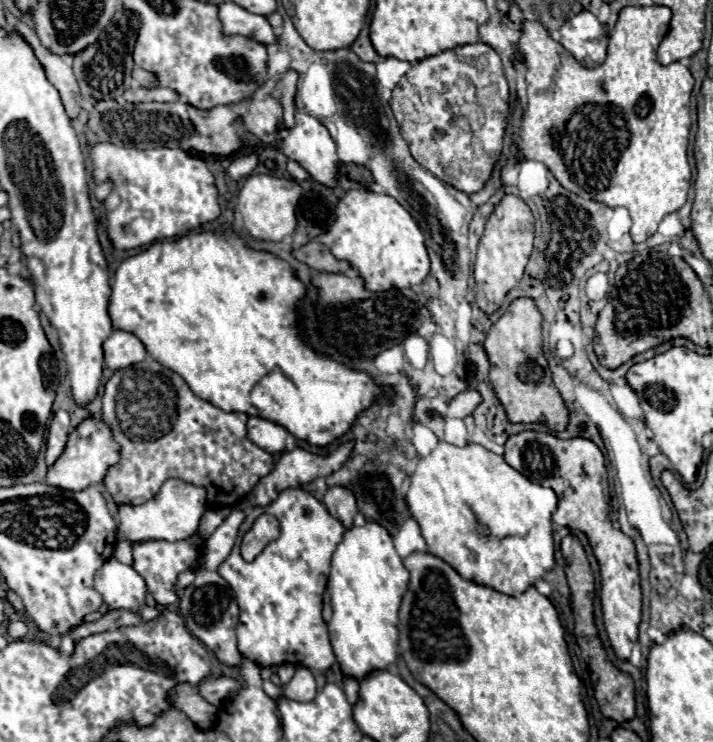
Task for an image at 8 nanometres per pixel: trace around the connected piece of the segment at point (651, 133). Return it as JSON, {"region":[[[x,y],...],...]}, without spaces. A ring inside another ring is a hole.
{"region":[[[652,5],[652,7],[624,7],[620,11],[616,27],[610,33],[606,61],[594,69],[582,67],[560,43],[552,41],[548,31],[538,21],[524,21],[522,23],[522,37],[518,41],[518,51],[520,51],[524,65],[526,65],[526,83],[528,83],[528,109],[524,111],[522,125],[520,125],[518,161],[532,159],[532,161],[544,163],[550,169],[550,173],[556,177],[556,181],[560,181],[560,185],[564,185],[564,189],[568,189],[570,193],[576,193],[578,197],[600,201],[608,207],[626,207],[630,211],[630,217],[632,217],[632,239],[634,239],[634,243],[642,243],[650,235],[654,235],[660,221],[666,215],[676,213],[686,203],[688,187],[690,187],[690,165],[688,165],[687,149],[690,133],[690,97],[692,87],[694,87],[694,77],[690,75],[688,67],[684,67],[682,63],[670,63],[664,67],[656,61],[658,41],[662,41],[662,37],[668,33],[670,17],[672,17],[672,13],[668,7],[656,7],[656,5]]]}

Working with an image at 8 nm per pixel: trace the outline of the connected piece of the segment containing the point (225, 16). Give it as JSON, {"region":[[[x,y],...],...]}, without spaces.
{"region":[[[224,1],[218,7],[218,17],[222,23],[224,35],[248,37],[252,41],[260,41],[262,45],[276,43],[276,35],[274,35],[266,17],[256,15],[256,13],[248,13],[246,9],[238,7],[232,1]]]}

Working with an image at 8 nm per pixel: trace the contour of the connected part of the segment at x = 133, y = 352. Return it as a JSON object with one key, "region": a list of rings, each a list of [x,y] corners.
{"region":[[[112,331],[112,335],[104,341],[104,361],[112,371],[140,363],[146,355],[144,345],[128,331]]]}

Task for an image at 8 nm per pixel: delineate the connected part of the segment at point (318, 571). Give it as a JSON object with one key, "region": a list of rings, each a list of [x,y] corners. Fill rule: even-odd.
{"region":[[[286,489],[280,493],[276,501],[272,501],[266,507],[254,507],[254,511],[246,517],[246,521],[240,527],[238,541],[228,555],[228,559],[218,567],[218,573],[230,583],[230,587],[236,593],[236,601],[240,607],[240,621],[238,621],[238,651],[258,663],[260,667],[278,667],[284,663],[290,665],[302,665],[316,671],[326,671],[334,661],[336,655],[330,645],[328,627],[322,621],[322,595],[326,591],[328,583],[328,571],[330,571],[330,557],[336,549],[336,545],[342,541],[344,525],[328,513],[328,509],[308,491],[304,489]],[[262,513],[270,513],[280,523],[280,539],[268,543],[264,551],[252,561],[246,563],[240,557],[240,541],[242,535],[252,527],[254,519]]]}

